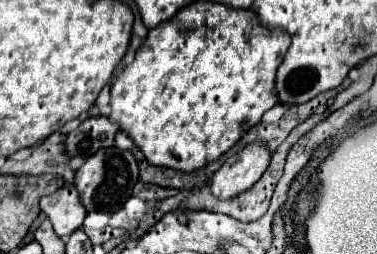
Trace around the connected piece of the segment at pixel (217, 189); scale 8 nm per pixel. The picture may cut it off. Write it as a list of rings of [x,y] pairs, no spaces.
[[[246,145],[236,155],[228,157],[226,163],[210,179],[212,193],[228,199],[244,189],[250,189],[266,171],[270,163],[270,149],[266,145]]]

